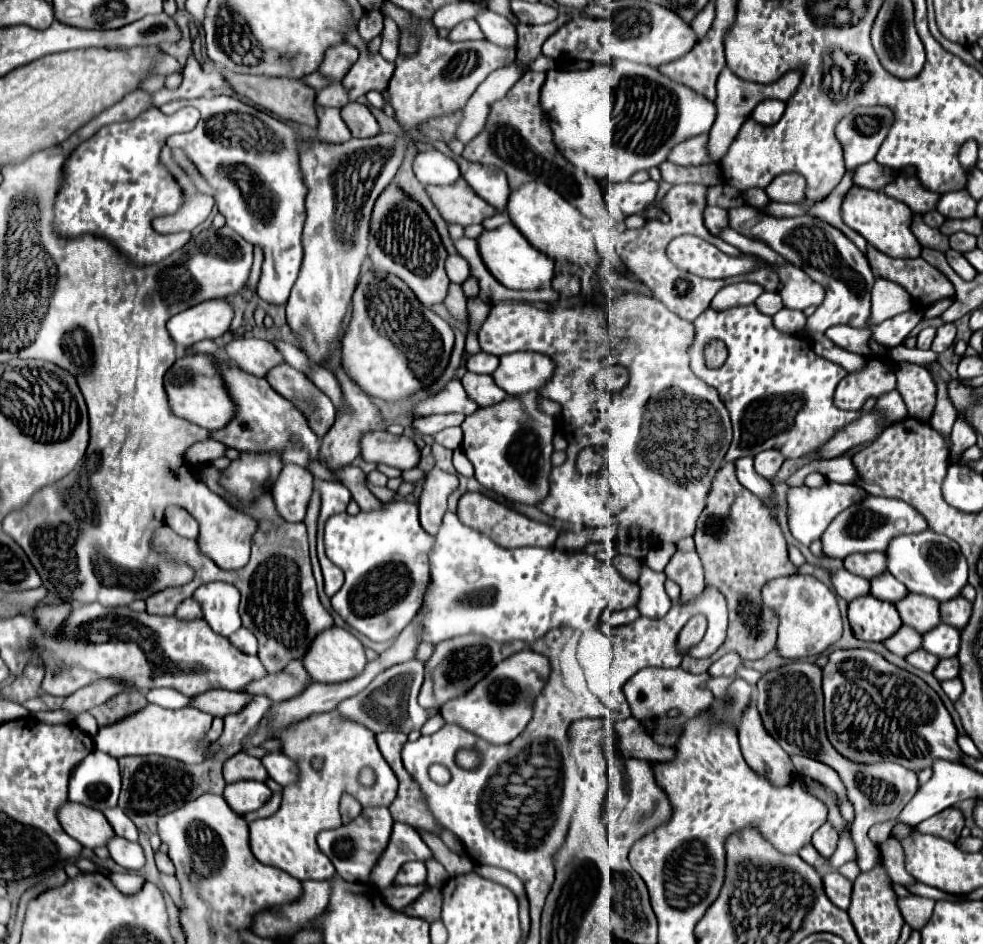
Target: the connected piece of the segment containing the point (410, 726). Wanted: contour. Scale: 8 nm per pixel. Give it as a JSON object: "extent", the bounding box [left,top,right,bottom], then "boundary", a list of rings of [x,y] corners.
{"extent":[337,660,429,734],"boundary":[[[411,660],[399,666],[387,668],[361,694],[343,700],[337,710],[345,718],[367,726],[375,734],[385,732],[385,730],[401,730],[403,734],[409,734],[411,730],[421,730],[421,726],[429,718],[429,712],[417,704],[417,694],[423,684],[423,666],[425,662]]]}

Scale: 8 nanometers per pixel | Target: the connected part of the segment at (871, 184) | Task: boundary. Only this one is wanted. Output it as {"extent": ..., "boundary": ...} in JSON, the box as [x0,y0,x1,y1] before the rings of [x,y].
{"extent":[853,160,895,190],"boundary":[[[871,160],[853,170],[853,184],[861,188],[869,188],[869,190],[883,190],[883,184],[887,184],[891,176],[895,176],[891,168],[885,168],[877,164],[875,160]]]}

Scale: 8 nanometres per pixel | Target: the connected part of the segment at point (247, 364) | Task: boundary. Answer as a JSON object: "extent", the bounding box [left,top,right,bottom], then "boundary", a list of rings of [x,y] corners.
{"extent":[225,338,283,378],"boundary":[[[257,338],[231,340],[229,344],[225,344],[225,352],[239,368],[261,378],[275,364],[283,362],[283,356],[277,352],[277,348],[271,342],[257,340]]]}

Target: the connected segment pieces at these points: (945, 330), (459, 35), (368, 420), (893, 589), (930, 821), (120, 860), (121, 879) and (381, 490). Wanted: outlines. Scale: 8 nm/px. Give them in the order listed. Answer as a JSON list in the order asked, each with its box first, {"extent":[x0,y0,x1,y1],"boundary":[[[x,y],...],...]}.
[{"extent":[931,324,957,354],"boundary":[[[943,324],[941,328],[937,328],[937,334],[935,334],[935,340],[931,344],[931,350],[941,354],[943,350],[951,348],[953,342],[955,342],[955,334],[957,334],[957,328],[953,324]]]},{"extent":[447,20,483,42],"boundary":[[[465,20],[465,22],[457,24],[447,36],[447,40],[453,40],[453,42],[477,40],[477,38],[483,38],[483,32],[481,32],[481,28],[479,28],[479,24],[475,20]]]},{"extent":[319,368,385,468],"boundary":[[[337,368],[335,370],[335,376],[343,388],[343,394],[345,394],[345,400],[347,404],[351,406],[351,412],[349,414],[343,414],[343,412],[337,412],[337,420],[335,424],[331,426],[331,430],[327,432],[327,436],[321,440],[321,450],[319,450],[319,460],[327,466],[327,468],[343,468],[347,464],[351,464],[357,456],[359,456],[359,440],[365,432],[371,432],[371,430],[383,430],[385,428],[385,422],[379,414],[379,410],[375,408],[375,404],[371,404],[369,396],[363,394],[363,390],[343,372],[343,368]]]},{"extent":[869,572,907,602],"boundary":[[[889,572],[875,576],[869,580],[871,582],[871,596],[879,598],[879,600],[887,600],[887,602],[895,602],[901,600],[907,594],[907,588],[903,588],[903,584],[899,580],[895,580],[895,576],[891,576]]]},{"extent":[917,806,965,842],"boundary":[[[951,806],[951,808],[945,808],[943,812],[935,814],[933,818],[927,818],[927,822],[921,822],[917,826],[917,830],[923,834],[933,834],[933,836],[945,838],[949,842],[955,842],[955,840],[959,840],[963,826],[965,826],[965,820],[963,820],[961,810]]]},{"extent":[107,836,145,870],"boundary":[[[113,836],[107,842],[107,850],[109,850],[111,858],[127,870],[139,870],[145,864],[145,856],[143,856],[141,846],[137,842],[129,842],[121,836]]]},{"extent":[109,872,145,894],"boundary":[[[131,872],[111,874],[109,878],[111,878],[111,882],[113,882],[123,894],[135,894],[135,892],[139,892],[139,886],[143,886],[143,882],[145,882],[139,874],[131,874]]]},{"extent":[366,480,396,502],"boundary":[[[366,480],[366,485],[370,491],[382,502],[392,501],[396,495],[396,492],[389,490],[387,487],[373,486],[368,480]]]}]

